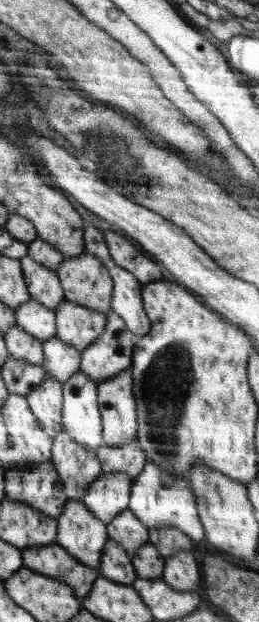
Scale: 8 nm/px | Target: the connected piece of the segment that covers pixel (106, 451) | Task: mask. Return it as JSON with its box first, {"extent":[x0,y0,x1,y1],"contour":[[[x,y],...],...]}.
{"extent":[97,440,147,483],"contour":[[[138,440],[120,446],[108,446],[103,443],[97,454],[102,462],[102,475],[123,473],[132,479],[132,483],[141,475],[147,462]]]}

